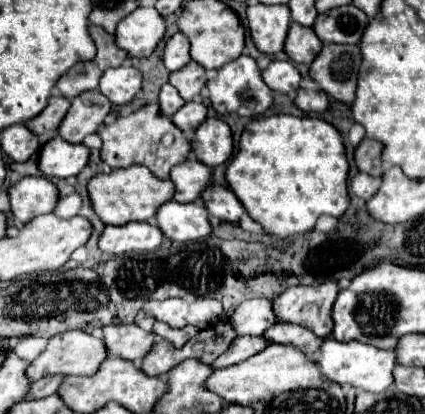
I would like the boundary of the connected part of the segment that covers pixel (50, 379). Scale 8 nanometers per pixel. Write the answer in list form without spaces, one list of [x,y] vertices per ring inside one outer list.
[[[54,374],[54,376],[46,376],[46,378],[36,380],[30,388],[28,398],[46,398],[50,394],[56,394],[60,390],[60,384],[64,378],[66,378],[64,374]]]

